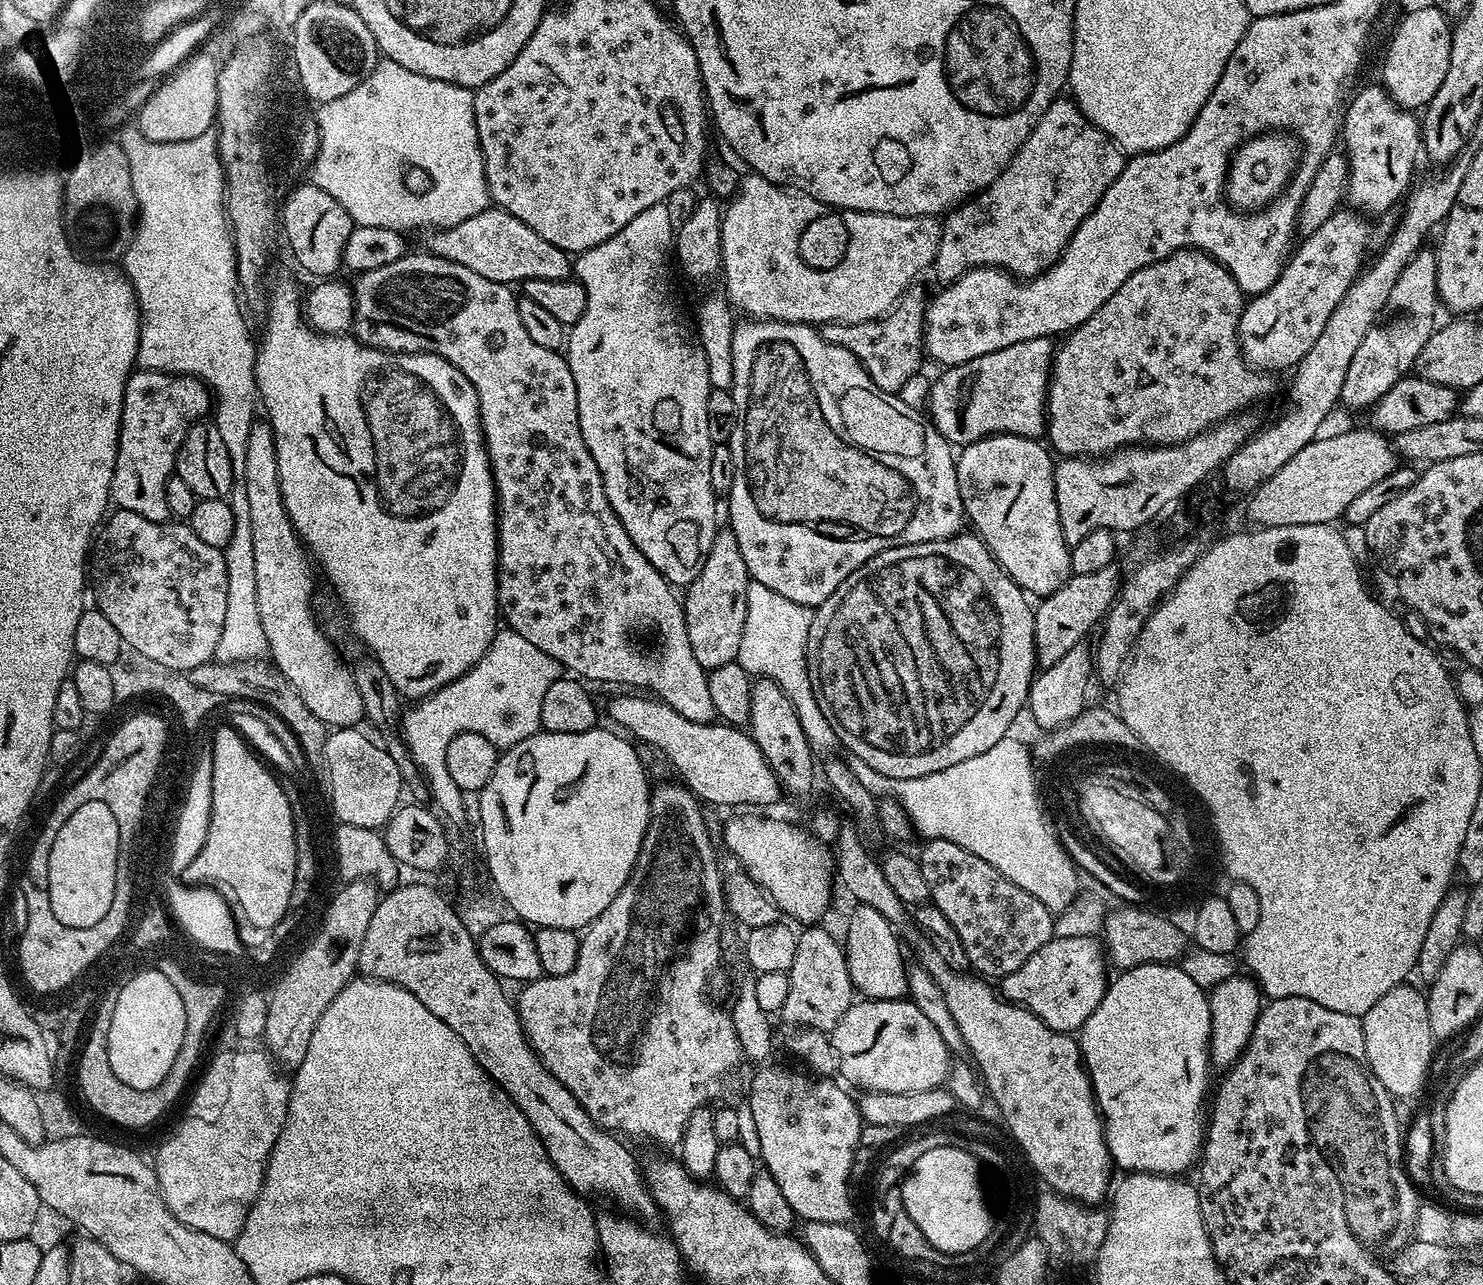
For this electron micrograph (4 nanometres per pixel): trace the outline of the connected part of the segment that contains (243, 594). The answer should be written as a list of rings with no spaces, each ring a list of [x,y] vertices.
[[[243,482],[233,483],[228,505],[232,511],[232,533],[230,542],[222,549],[226,558],[226,623],[222,625],[222,638],[218,638],[215,659],[222,664],[240,664],[244,660],[256,662],[268,656],[268,643],[266,630],[262,630],[262,618],[258,615],[258,586],[254,579],[254,537],[250,531],[250,505]]]

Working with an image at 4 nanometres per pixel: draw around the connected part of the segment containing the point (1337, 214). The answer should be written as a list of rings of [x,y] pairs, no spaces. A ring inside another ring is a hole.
[[[1352,210],[1347,211],[1335,211],[1326,222],[1322,223],[1322,226],[1319,226],[1318,230],[1303,237],[1289,255],[1274,286],[1270,286],[1270,290],[1266,290],[1261,296],[1251,297],[1245,303],[1238,326],[1240,353],[1252,367],[1269,374],[1276,374],[1279,368],[1295,369],[1300,360],[1306,358],[1306,350],[1310,350],[1310,346],[1314,346],[1314,342],[1318,342],[1318,334],[1322,334],[1322,329],[1326,327],[1330,314],[1334,314],[1334,306],[1338,306],[1338,302],[1342,302],[1346,290],[1350,290],[1350,286],[1360,275],[1362,271],[1360,262],[1363,260],[1364,250],[1368,246],[1368,234],[1370,238],[1370,224],[1368,226],[1364,221],[1367,219],[1363,215]]]

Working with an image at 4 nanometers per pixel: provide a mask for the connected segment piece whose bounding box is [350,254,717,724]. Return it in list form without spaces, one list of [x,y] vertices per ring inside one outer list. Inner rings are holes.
[[[409,254],[398,258],[398,262],[390,262],[387,266],[378,266],[378,270],[370,270],[369,272],[361,272],[355,277],[352,284],[352,297],[354,298],[354,318],[350,329],[351,335],[357,340],[361,340],[366,346],[371,348],[380,348],[384,352],[433,352],[435,356],[446,358],[446,362],[450,362],[464,377],[472,383],[474,390],[478,394],[478,402],[480,403],[480,428],[484,431],[484,444],[488,448],[488,460],[492,463],[492,477],[496,483],[496,539],[498,541],[498,571],[496,574],[496,589],[498,590],[498,602],[500,603],[499,615],[502,617],[509,629],[518,634],[522,634],[522,638],[526,638],[526,642],[538,646],[538,650],[542,650],[546,654],[550,654],[550,658],[554,658],[560,663],[561,669],[568,668],[573,677],[583,678],[585,681],[597,680],[600,684],[633,684],[633,689],[647,690],[649,693],[655,694],[659,699],[663,700],[674,710],[678,710],[678,714],[682,714],[682,718],[690,718],[690,722],[702,722],[703,724],[711,724],[717,719],[714,703],[710,700],[710,694],[707,692],[708,672],[694,658],[694,650],[690,650],[690,638],[686,634],[686,626],[684,625],[684,606],[679,595],[675,596],[673,585],[668,583],[661,572],[654,570],[654,566],[650,566],[650,562],[646,562],[646,558],[642,554],[642,550],[638,550],[638,546],[634,546],[634,542],[630,542],[630,534],[626,534],[626,530],[622,526],[622,522],[618,518],[618,514],[614,514],[614,510],[610,506],[610,502],[606,498],[606,490],[602,482],[602,474],[598,470],[598,466],[594,462],[594,458],[590,454],[590,450],[586,446],[586,442],[582,438],[582,430],[580,429],[580,419],[578,418],[578,390],[574,386],[574,374],[570,374],[570,366],[567,359],[559,351],[552,351],[543,346],[538,346],[526,334],[526,327],[522,326],[522,320],[519,317],[519,306],[517,304],[518,296],[512,292],[513,289],[507,284],[499,284],[498,282],[490,282],[490,278],[482,278],[482,274],[474,274],[474,270],[466,270],[466,266],[458,266],[454,262],[450,262],[446,258],[438,258],[431,254],[423,254],[424,256],[415,256]],[[635,616],[641,616],[642,619],[648,620],[648,624],[652,628],[656,628],[656,640],[660,643],[660,648],[643,648],[638,641],[632,640],[632,632],[628,627],[632,624]]]

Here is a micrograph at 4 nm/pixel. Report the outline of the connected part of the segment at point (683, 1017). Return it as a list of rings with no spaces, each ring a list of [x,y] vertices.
[[[675,782],[676,784],[660,784],[651,789],[652,797],[650,798],[650,818],[646,826],[646,834],[642,838],[642,850],[638,850],[638,858],[634,862],[634,870],[630,874],[630,878],[626,882],[626,886],[622,886],[622,890],[618,890],[618,898],[614,898],[614,902],[610,902],[610,906],[606,906],[606,910],[602,910],[602,914],[598,914],[598,918],[593,924],[588,925],[583,929],[580,936],[580,949],[578,950],[578,962],[576,968],[570,974],[565,976],[546,976],[543,975],[539,980],[534,980],[523,985],[524,988],[520,992],[520,997],[515,997],[514,1003],[516,1012],[520,1015],[520,1022],[524,1027],[524,1032],[528,1035],[528,1041],[532,1044],[532,1049],[536,1051],[536,1056],[546,1066],[546,1070],[550,1070],[550,1074],[554,1074],[554,1078],[558,1078],[558,1082],[562,1082],[562,1086],[566,1086],[566,1090],[570,1090],[570,1094],[574,1094],[574,1098],[578,1098],[578,1102],[586,1110],[586,1114],[590,1114],[590,1118],[602,1128],[607,1128],[613,1134],[619,1134],[621,1137],[629,1138],[633,1136],[636,1140],[649,1140],[652,1144],[673,1144],[679,1145],[684,1136],[684,1128],[690,1120],[690,1116],[694,1111],[704,1105],[711,1105],[712,1100],[716,1100],[724,1092],[724,1083],[728,1080],[728,1075],[739,1066],[740,1060],[745,1059],[742,1046],[738,1042],[738,1034],[734,1032],[734,1022],[731,1015],[727,1011],[724,1012],[715,1004],[714,1001],[708,1000],[708,996],[704,991],[708,988],[708,979],[712,976],[712,971],[720,964],[720,931],[724,928],[724,920],[726,921],[726,909],[724,907],[724,882],[722,879],[722,867],[716,861],[716,848],[712,845],[712,836],[708,833],[708,826],[704,822],[704,814],[700,810],[702,808],[701,801],[696,799],[687,784],[683,782]]]

